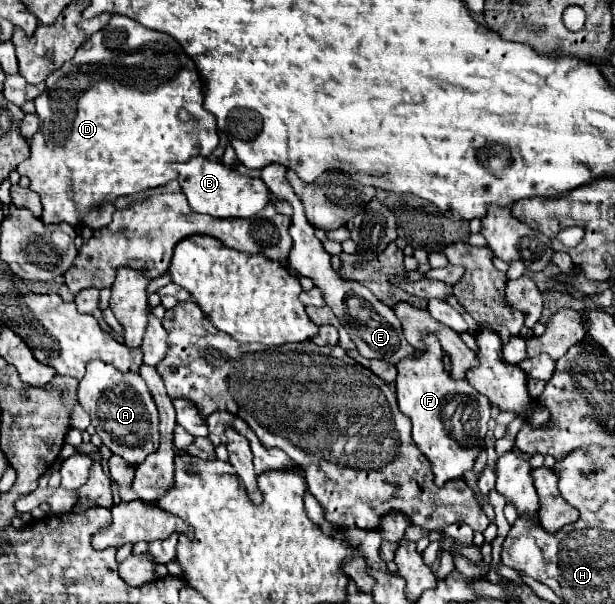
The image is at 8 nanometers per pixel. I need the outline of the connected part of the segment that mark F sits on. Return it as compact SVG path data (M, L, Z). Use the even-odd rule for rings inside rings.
M427 336L427 350L419 360L403 360L397 366L397 404L399 410L413 422L413 440L423 456L431 462L435 486L445 486L449 480L463 478L473 468L491 418L489 400L475 392L467 380L453 380L443 368L445 352L435 336Z

